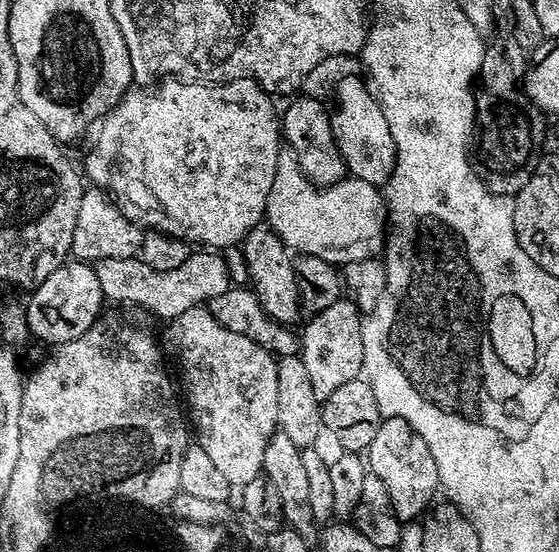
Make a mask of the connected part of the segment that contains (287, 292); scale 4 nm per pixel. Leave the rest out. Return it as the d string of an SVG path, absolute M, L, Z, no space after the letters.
M259 224L243 239L243 249L247 256L247 268L252 289L261 301L261 307L268 318L274 318L284 326L293 326L296 318L303 314L301 300L302 283L297 277L295 258L285 242L268 224Z

